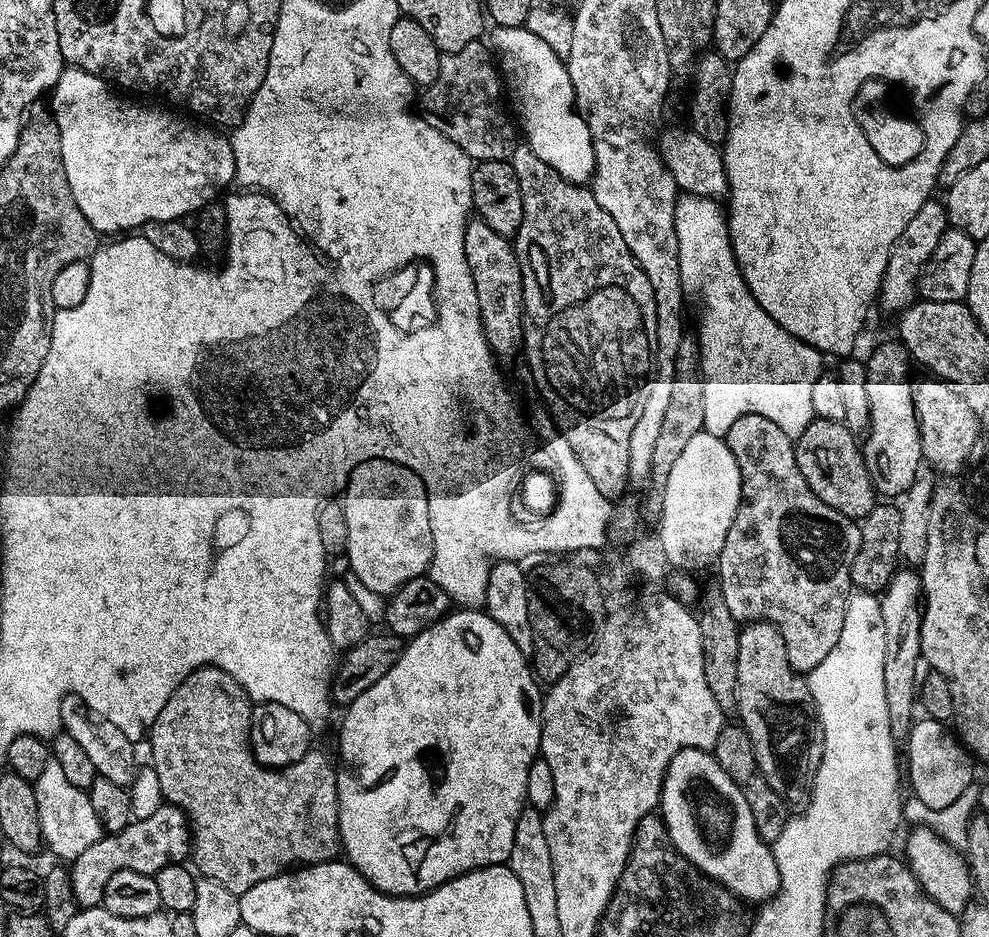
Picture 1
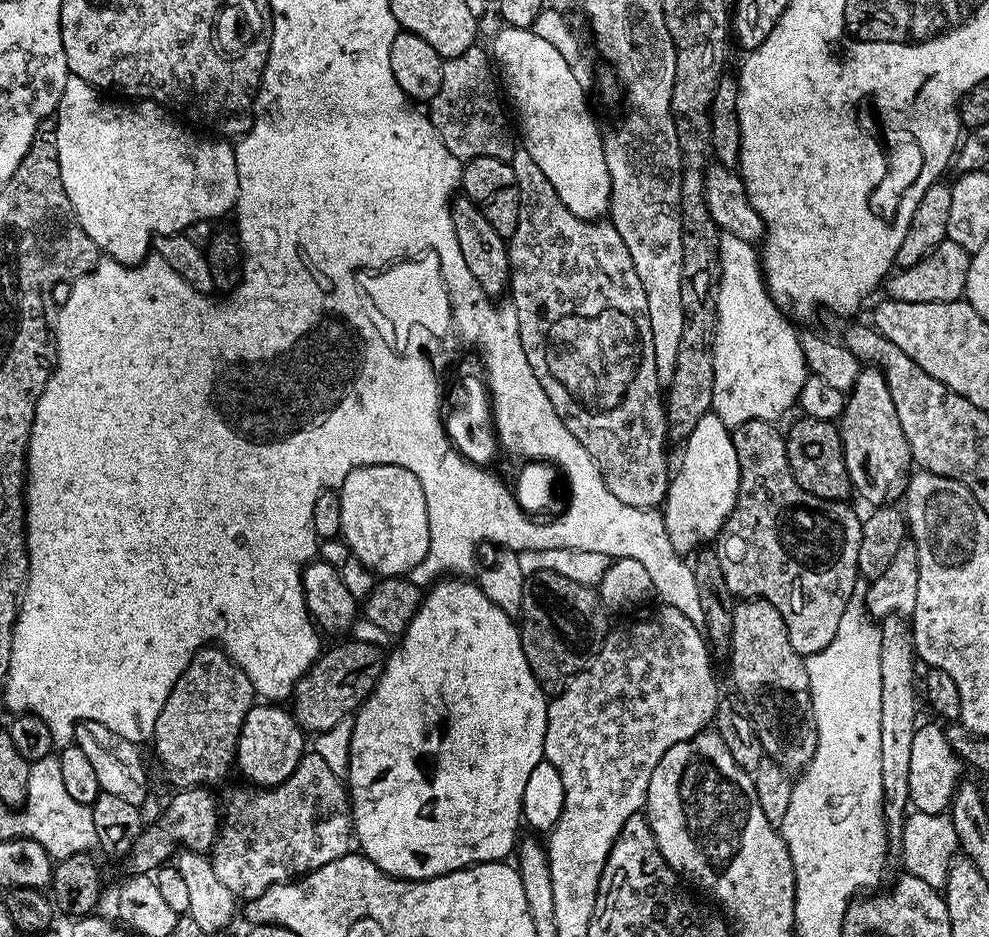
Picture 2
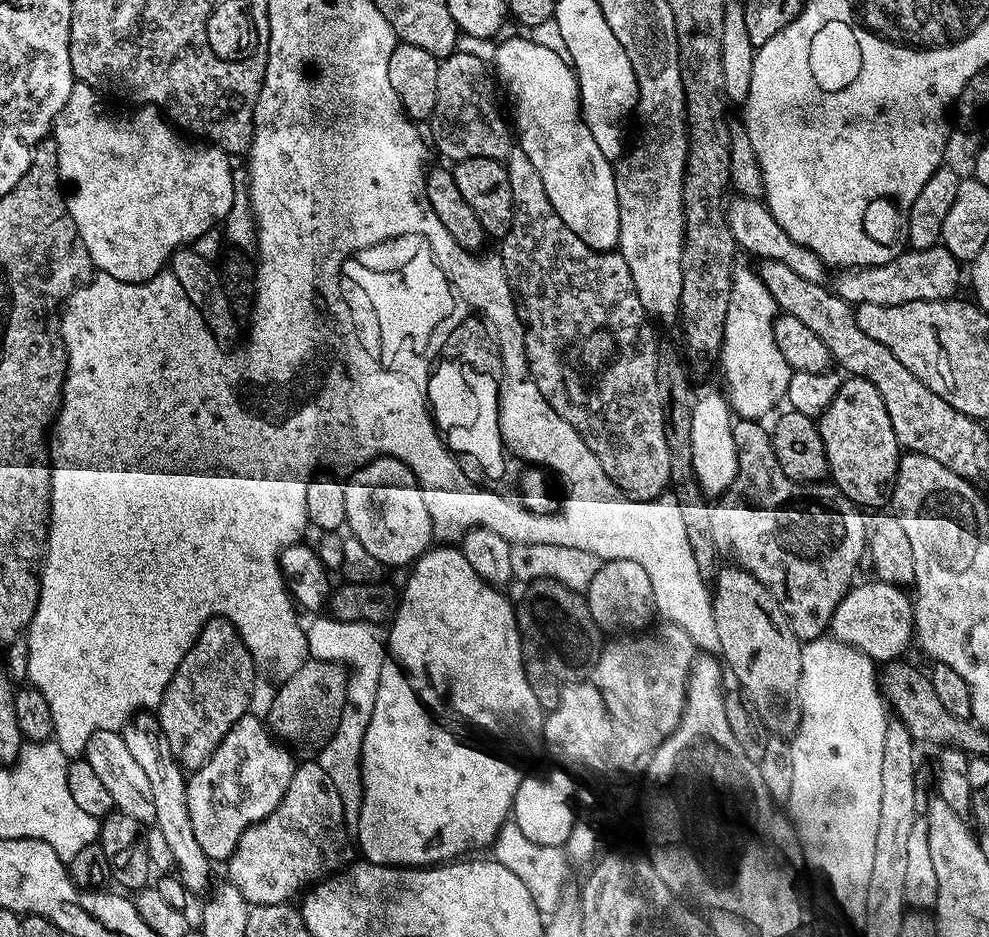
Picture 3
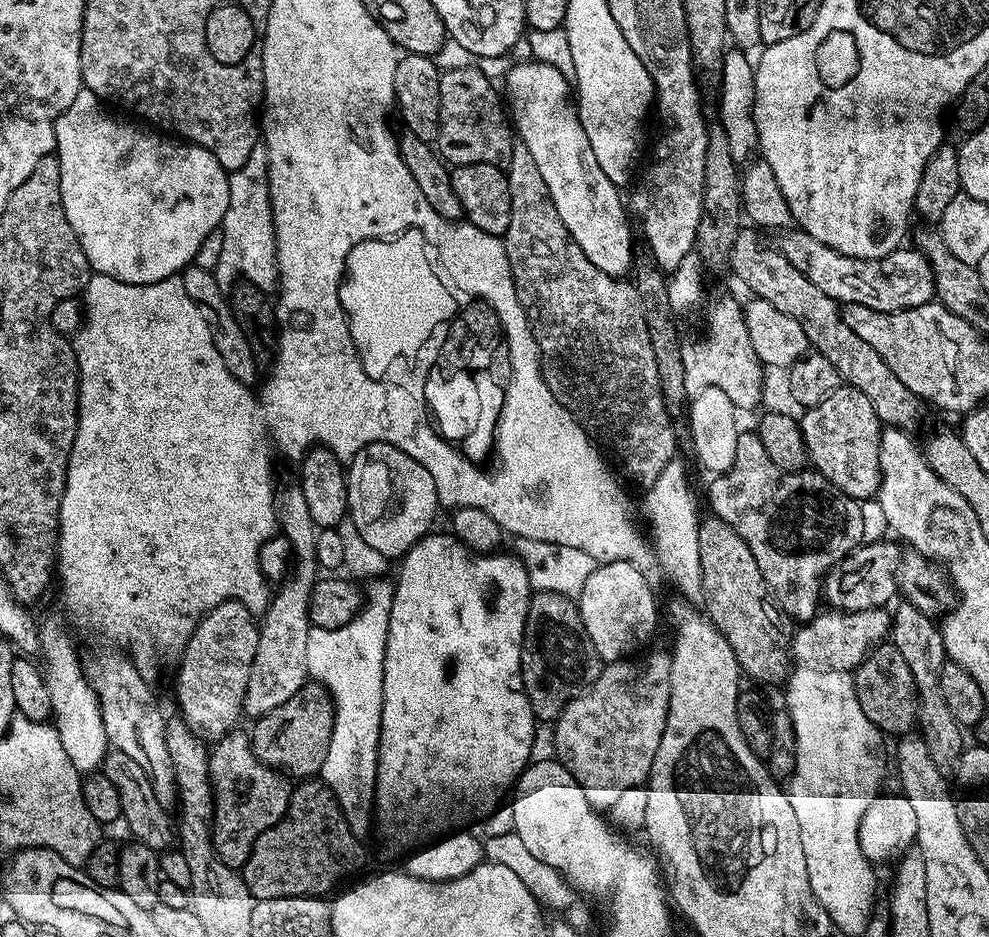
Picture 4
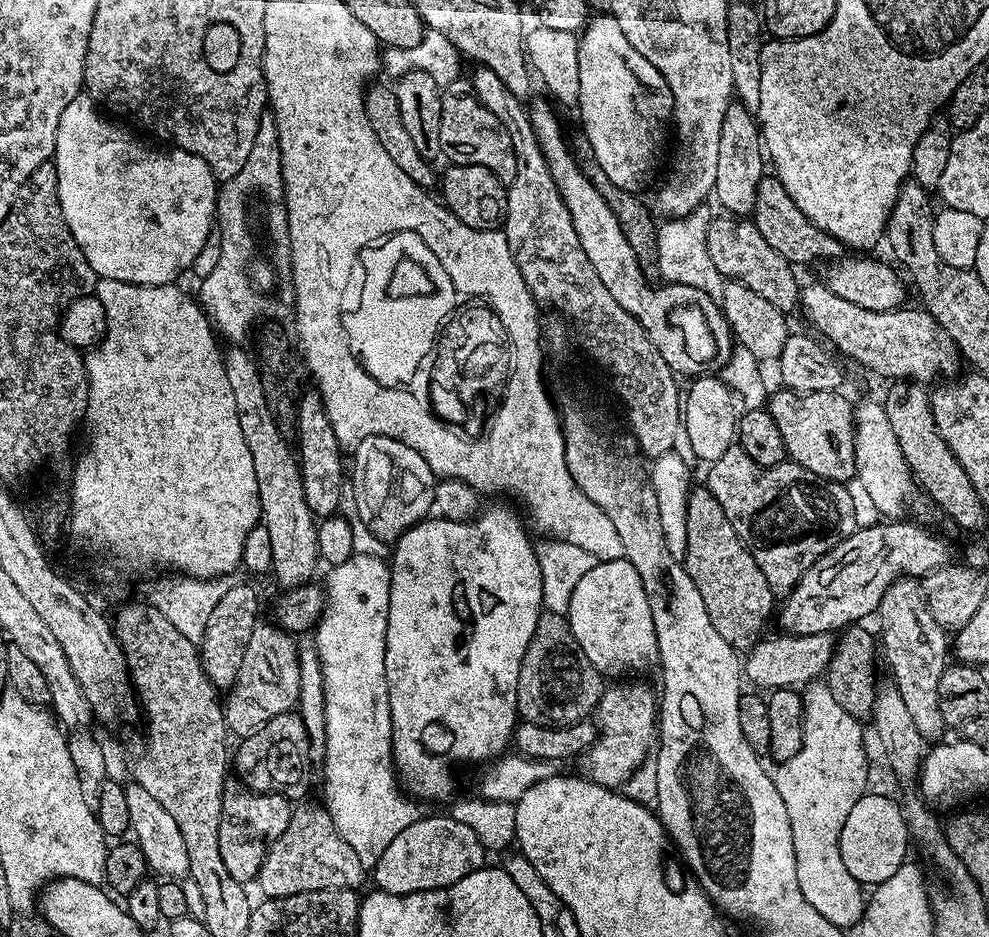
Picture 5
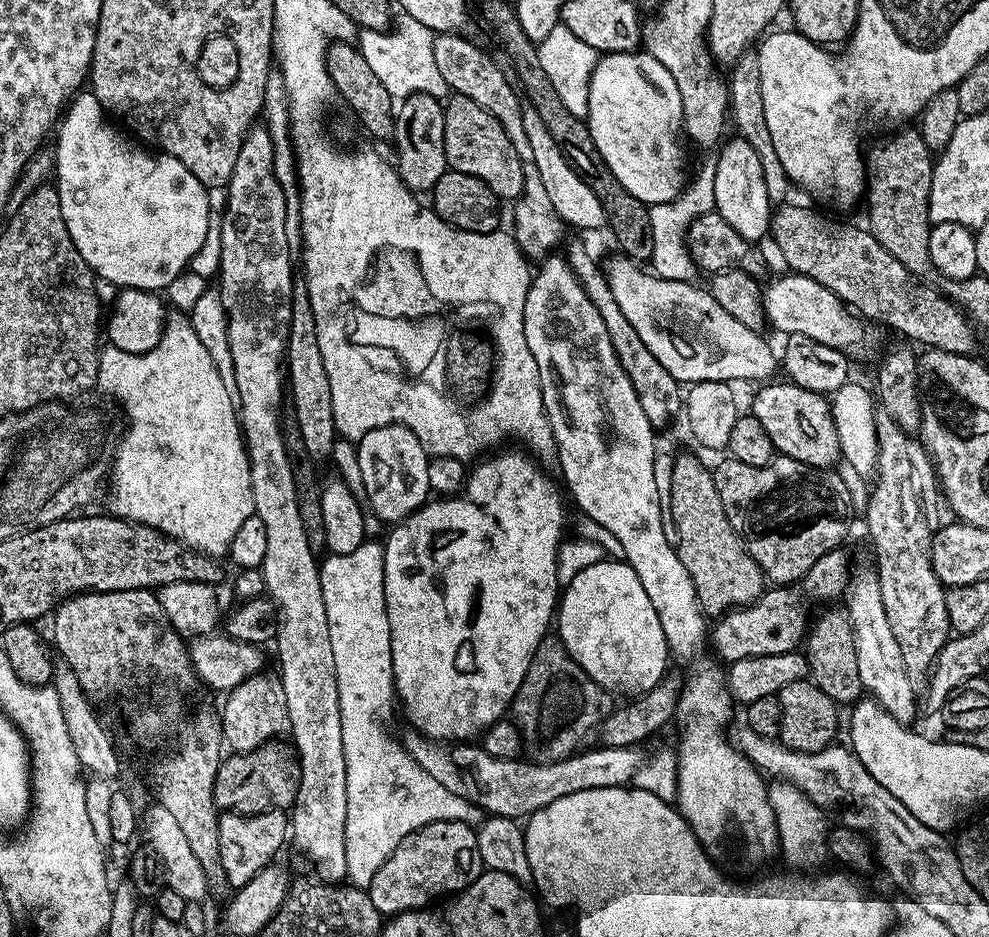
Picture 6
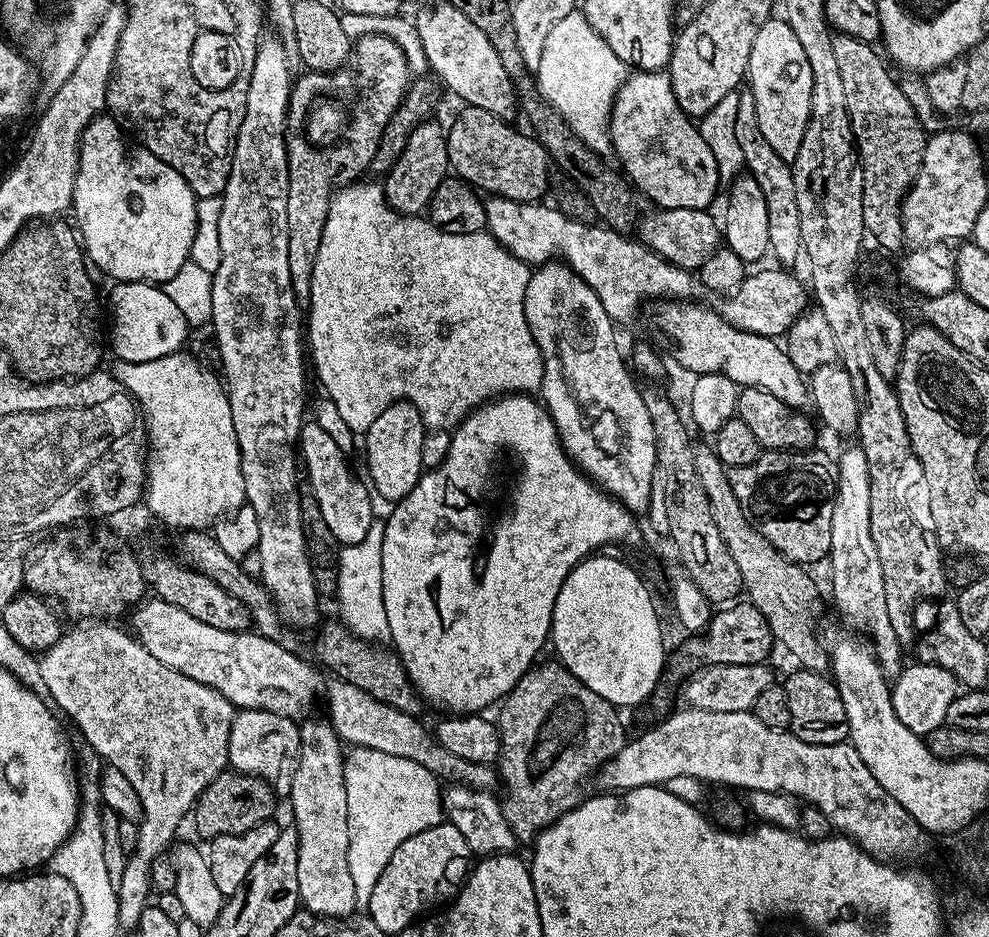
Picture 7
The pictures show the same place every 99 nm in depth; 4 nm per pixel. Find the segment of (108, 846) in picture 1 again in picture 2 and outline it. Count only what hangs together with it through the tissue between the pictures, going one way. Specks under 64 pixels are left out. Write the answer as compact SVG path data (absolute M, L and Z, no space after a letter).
M204 786L173 791L160 818L147 825L140 833L138 842L134 842L126 857L127 871L132 874L155 873L156 869L165 867L173 859L172 847L175 844L181 844L179 847L185 852L211 853L222 823L222 812L216 809L216 800L208 792L211 791Z

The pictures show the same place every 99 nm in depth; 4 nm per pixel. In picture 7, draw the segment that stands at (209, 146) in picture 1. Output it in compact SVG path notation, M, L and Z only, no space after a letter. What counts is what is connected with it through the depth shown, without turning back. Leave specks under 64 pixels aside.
M101 114L89 120L78 145L70 212L71 215L76 215L74 224L87 259L95 267L97 264L106 275L113 276L113 281L142 280L146 284L163 286L174 278L192 255L192 243L196 233L197 199L190 190L186 178L182 178L182 174L174 170L174 166L166 166L162 158L158 158L150 150L141 148L139 143L130 142L115 118Z

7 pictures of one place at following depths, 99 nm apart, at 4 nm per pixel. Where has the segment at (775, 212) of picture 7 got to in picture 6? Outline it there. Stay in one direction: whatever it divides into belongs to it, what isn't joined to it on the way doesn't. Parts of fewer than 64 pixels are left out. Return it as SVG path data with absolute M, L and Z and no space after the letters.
M749 48L743 52L731 65L728 74L729 115L736 126L737 135L743 137L750 146L754 147L754 154L758 154L762 162L762 178L766 178L766 194L773 206L779 206L789 199L788 188L790 181L786 170L782 170L782 162L778 159L778 153L774 150L774 142L770 139L770 130L767 129L765 107L762 106L761 67L759 65L757 51Z

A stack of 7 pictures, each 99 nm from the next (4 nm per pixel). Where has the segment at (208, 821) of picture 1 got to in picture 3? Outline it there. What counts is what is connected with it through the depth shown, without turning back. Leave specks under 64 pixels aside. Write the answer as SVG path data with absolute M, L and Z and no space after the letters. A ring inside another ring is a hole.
M215 616L204 624L200 636L190 646L186 658L174 670L160 699L158 719L160 732L170 742L170 750L185 770L195 770L218 750L222 738L238 722L249 715L248 703L256 688L258 669L250 650L242 642L238 630L226 616ZM300 762L296 765L296 773L278 810L274 810L274 814L262 818L262 822L250 826L242 834L234 854L226 862L227 879L240 891L249 905L282 904L291 901L295 892L303 893L309 886L315 886L337 870L343 869L353 859L352 848L354 852L350 824L344 814L342 798L334 782L330 782L330 774L326 774L326 770L322 770L318 762Z

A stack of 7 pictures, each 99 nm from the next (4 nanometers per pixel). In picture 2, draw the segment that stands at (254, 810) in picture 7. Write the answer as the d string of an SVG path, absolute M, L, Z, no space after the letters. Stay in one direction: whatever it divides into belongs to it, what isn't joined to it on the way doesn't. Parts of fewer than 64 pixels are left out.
M348 638L345 644L325 647L312 663L312 669L296 683L290 697L290 711L308 734L319 734L338 726L342 718L352 716L376 688L384 672L386 656L381 645Z

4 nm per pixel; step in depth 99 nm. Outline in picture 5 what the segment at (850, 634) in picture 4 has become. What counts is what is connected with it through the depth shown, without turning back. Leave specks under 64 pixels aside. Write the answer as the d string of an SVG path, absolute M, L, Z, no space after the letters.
M827 632L806 634L805 636L781 635L778 640L761 639L755 648L747 653L742 664L742 672L753 689L775 690L777 688L795 688L807 686L819 681L828 671L832 660L834 640Z

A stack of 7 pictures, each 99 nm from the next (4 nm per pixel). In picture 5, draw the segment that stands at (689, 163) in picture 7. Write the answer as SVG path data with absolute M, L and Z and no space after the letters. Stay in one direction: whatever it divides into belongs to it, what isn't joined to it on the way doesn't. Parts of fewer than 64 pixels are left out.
M610 14L593 15L584 25L578 39L578 90L580 91L580 124L582 134L590 142L594 150L594 158L602 170L606 170L606 178L614 182L614 186L629 190L639 189L640 179L651 170L664 148L664 139L670 136L672 119L672 95L670 86L666 86L666 78L630 42L626 34L622 34L622 26Z

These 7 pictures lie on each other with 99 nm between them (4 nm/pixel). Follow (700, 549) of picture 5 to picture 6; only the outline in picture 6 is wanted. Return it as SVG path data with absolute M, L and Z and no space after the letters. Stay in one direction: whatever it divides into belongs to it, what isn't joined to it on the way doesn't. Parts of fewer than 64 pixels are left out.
M684 452L681 456L673 455L670 502L666 505L666 512L670 517L671 531L674 533L676 553L678 558L682 558L682 566L686 566L686 574L690 574L694 582L700 610L705 617L719 618L741 604L753 604L766 591L766 577L745 548L743 540L730 526L726 510L722 510L722 498L718 498L718 486L714 486L712 474L713 469L707 468L692 452Z

